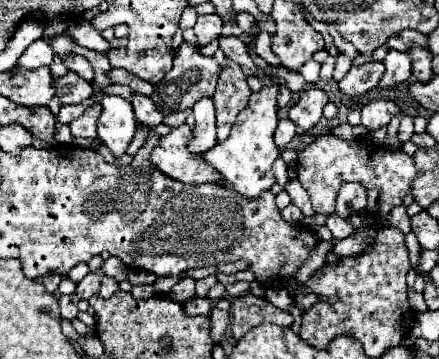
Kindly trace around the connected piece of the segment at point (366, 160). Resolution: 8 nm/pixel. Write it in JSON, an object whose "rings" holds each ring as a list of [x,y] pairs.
{"rings":[[[333,133],[317,137],[303,151],[299,151],[297,159],[297,175],[301,185],[311,197],[311,205],[317,213],[329,215],[335,211],[335,197],[343,183],[361,181],[367,189],[367,213],[383,227],[389,225],[391,209],[403,203],[403,197],[411,193],[411,183],[415,181],[415,161],[401,149],[391,151],[381,145],[373,145],[365,139],[341,139]]]}

